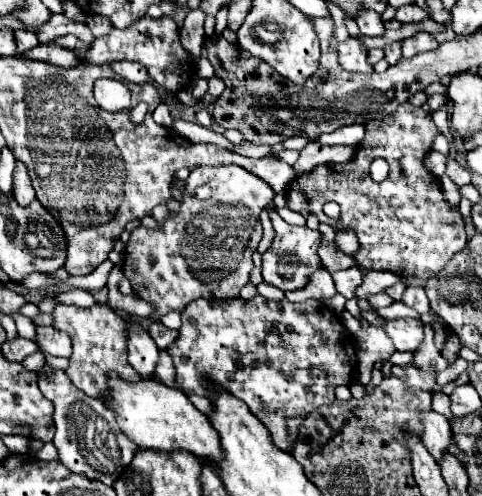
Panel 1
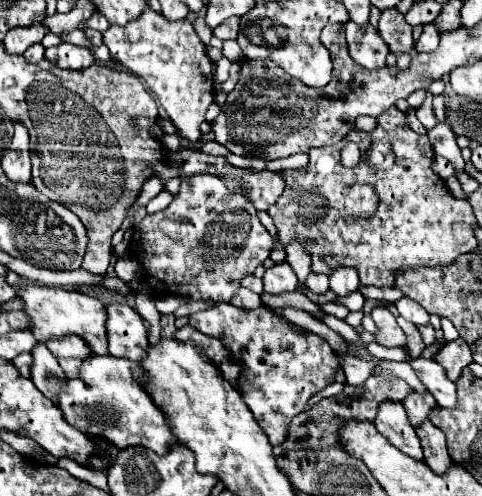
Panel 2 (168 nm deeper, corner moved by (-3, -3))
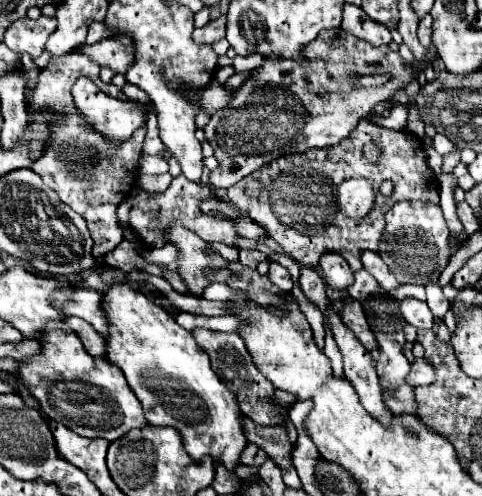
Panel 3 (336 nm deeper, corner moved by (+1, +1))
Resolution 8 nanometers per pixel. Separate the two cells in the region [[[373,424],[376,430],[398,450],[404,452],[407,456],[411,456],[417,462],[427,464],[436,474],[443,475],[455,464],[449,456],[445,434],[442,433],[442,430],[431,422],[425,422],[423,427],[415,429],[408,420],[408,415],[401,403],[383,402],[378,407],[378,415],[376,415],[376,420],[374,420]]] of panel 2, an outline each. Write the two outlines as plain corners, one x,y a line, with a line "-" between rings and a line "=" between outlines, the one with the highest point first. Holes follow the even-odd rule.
392,401
378,407
374,427
398,450
411,456
417,462
425,463
425,456
416,429
408,420
404,406
=
431,422
423,423
423,427
416,429
416,433
420,438
425,464
434,473
443,475
455,464
449,456
445,434

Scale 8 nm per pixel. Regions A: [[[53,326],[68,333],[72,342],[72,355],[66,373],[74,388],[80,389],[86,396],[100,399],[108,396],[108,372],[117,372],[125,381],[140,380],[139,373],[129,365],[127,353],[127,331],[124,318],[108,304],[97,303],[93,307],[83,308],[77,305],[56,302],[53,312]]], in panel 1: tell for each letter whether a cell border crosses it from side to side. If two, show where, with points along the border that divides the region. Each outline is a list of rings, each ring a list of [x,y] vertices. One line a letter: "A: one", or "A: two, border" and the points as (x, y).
A: one

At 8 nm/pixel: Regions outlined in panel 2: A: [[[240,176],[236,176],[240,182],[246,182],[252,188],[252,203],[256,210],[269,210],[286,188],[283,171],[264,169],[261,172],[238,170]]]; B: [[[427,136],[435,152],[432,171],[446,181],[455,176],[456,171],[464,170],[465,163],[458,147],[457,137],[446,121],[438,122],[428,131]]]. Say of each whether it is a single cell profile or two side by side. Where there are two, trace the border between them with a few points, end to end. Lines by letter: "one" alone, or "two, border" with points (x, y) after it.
A: one
B: two, border (435, 155), (438, 154), (445, 157), (452, 164), (455, 171)

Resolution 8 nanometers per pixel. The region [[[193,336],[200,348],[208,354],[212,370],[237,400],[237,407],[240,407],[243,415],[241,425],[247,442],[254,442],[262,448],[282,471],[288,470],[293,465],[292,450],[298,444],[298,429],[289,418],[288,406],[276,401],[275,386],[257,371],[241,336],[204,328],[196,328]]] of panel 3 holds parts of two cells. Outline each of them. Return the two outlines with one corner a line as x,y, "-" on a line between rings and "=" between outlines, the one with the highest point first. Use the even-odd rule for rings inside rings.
196,328
193,331
193,336
200,348
208,354
212,370
218,375
222,384
228,388
228,391
232,392
234,399
237,400
237,407
240,407
242,415
261,426
281,427
285,431
289,443
296,448
298,429
289,418
288,406
276,401
275,386
264,375
261,375
260,371
257,371
241,336
237,333
225,333
204,328
=
247,416
242,417
241,425
247,442
254,442
256,446
262,448
282,471
293,465
292,450
295,448
289,443
281,427
261,426
249,420

